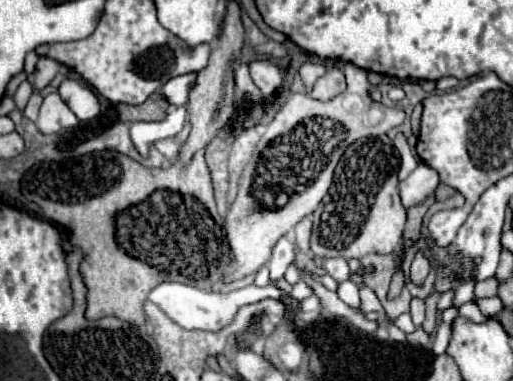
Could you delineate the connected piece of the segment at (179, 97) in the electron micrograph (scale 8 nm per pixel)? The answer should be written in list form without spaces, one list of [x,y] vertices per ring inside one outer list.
[[[194,73],[174,77],[174,79],[170,79],[170,81],[162,87],[162,97],[164,97],[172,107],[180,107],[180,105],[188,103],[188,93],[190,93],[194,81],[196,81],[196,75],[194,75]]]

